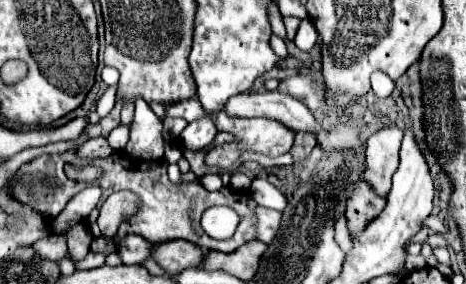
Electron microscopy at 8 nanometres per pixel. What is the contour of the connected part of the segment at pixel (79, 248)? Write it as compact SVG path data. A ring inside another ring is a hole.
M85 223L73 225L73 227L65 233L65 237L67 237L67 245L69 245L69 255L71 255L73 259L83 259L83 257L89 253L89 245L91 245L91 241L93 241L93 235L91 235L91 231L87 229Z

